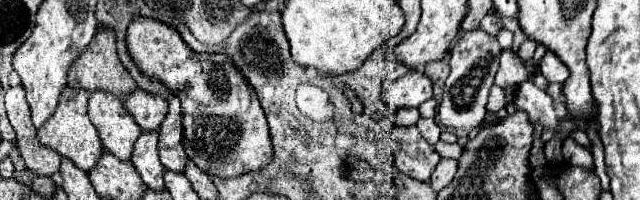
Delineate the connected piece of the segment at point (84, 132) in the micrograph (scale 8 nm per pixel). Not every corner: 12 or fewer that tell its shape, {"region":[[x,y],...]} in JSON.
{"region":[[65,86],[37,130],[89,172],[103,154],[87,116],[87,90]]}

